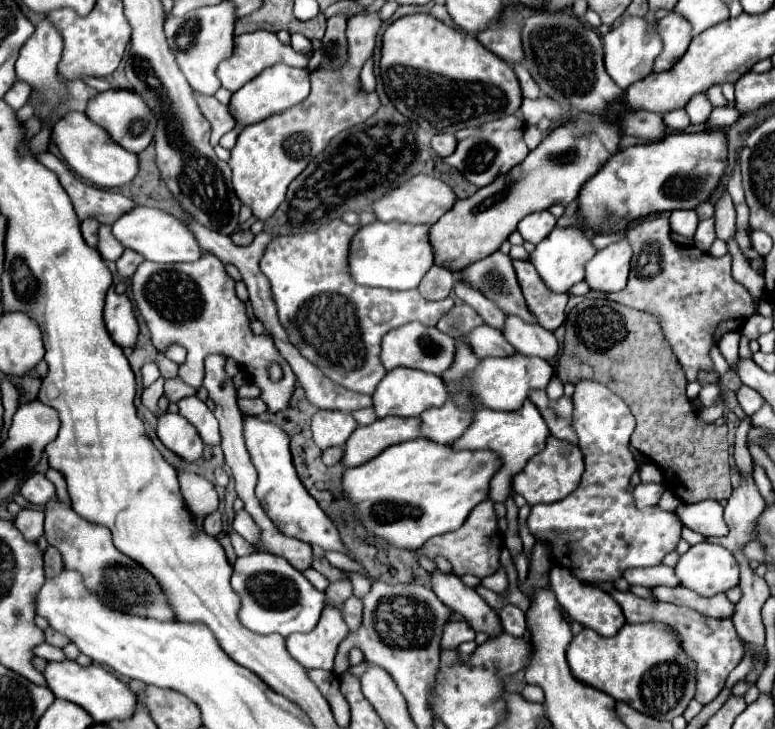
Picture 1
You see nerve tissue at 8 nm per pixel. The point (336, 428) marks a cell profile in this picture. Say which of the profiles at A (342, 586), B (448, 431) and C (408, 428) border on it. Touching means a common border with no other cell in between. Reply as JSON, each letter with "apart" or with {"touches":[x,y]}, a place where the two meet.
{"A":"apart","B":"apart","C":{"touches":[350,436]}}

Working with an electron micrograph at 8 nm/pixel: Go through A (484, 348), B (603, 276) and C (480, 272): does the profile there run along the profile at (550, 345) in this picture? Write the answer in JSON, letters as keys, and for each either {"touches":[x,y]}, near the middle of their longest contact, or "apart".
{"A":{"touches":[508,342]},"B":"apart","C":{"touches":[522,319]}}

